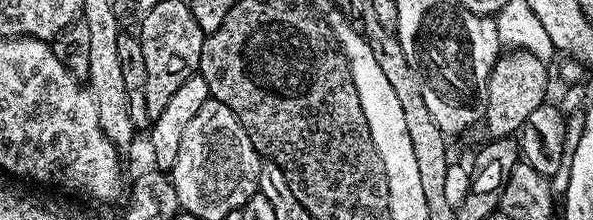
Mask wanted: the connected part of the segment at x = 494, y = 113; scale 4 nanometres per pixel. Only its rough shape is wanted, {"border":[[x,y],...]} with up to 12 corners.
{"border":[[525,49],[488,79],[490,138],[514,136],[547,100],[548,64]]}

